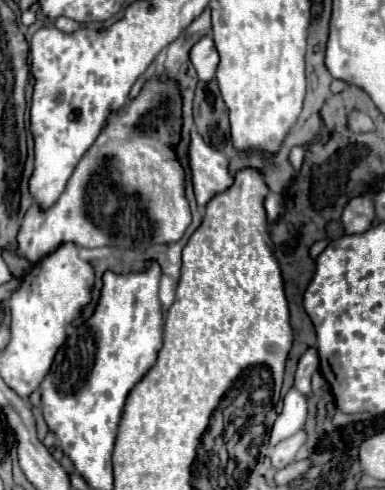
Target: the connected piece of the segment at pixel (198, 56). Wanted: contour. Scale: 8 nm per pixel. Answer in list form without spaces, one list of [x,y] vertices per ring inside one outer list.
[[[204,35],[190,49],[190,61],[192,61],[200,81],[212,81],[214,79],[214,73],[216,73],[216,67],[218,67],[218,51],[216,51],[210,35]]]

